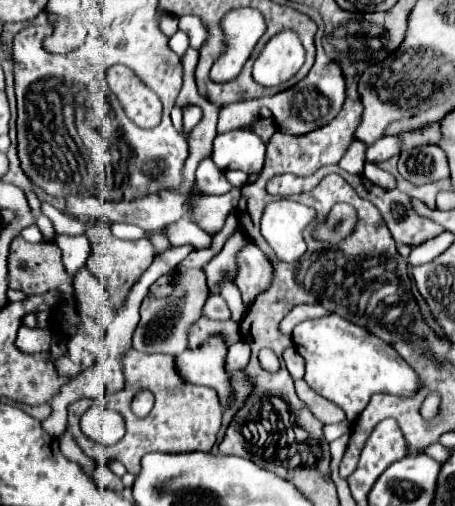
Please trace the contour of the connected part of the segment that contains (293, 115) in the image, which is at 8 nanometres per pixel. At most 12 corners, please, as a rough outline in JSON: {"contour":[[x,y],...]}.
{"contour":[[321,47],[297,85],[257,97],[279,131],[327,125],[345,101],[345,79]]}

